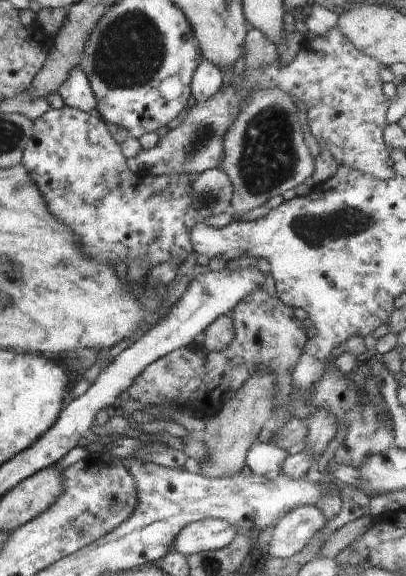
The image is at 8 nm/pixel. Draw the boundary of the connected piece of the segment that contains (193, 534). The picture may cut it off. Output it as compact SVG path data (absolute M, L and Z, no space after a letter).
M207 519L189 523L178 533L172 547L186 558L204 551L214 551L232 543L239 532L222 519Z

